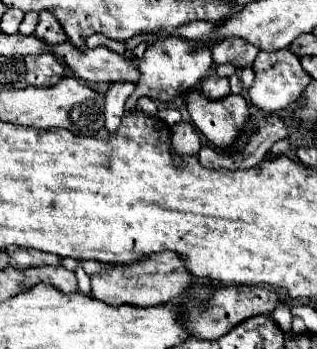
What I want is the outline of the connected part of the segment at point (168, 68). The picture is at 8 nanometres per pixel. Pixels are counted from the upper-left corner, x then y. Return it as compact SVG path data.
M169 35L151 43L145 55L137 61L137 67L141 71L141 79L137 81L137 89L133 91L133 95L127 99L127 105L125 105L127 111L133 111L137 99L143 95L159 101L171 101L179 95L185 95L201 79L205 79L205 75L209 75L213 67L213 57L209 47L197 47L193 41L187 41L179 35Z

